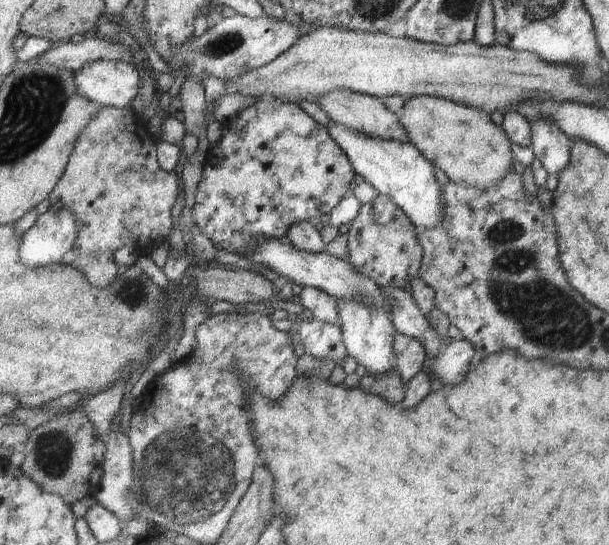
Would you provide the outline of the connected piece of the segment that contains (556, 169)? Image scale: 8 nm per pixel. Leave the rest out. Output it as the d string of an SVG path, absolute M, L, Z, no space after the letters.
M536 118L531 123L531 147L548 173L560 174L570 163L571 139L552 121Z

